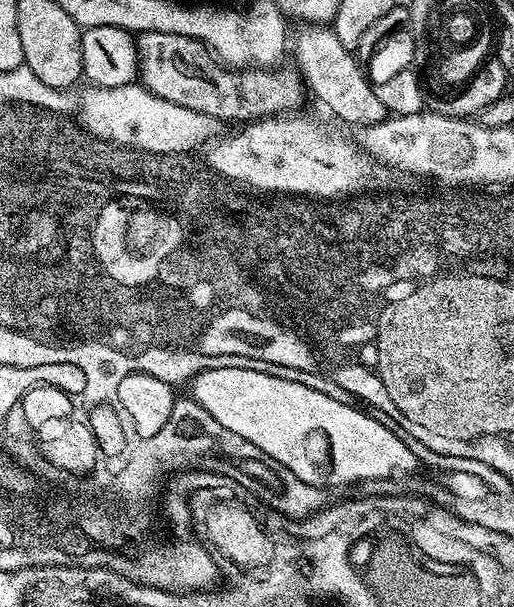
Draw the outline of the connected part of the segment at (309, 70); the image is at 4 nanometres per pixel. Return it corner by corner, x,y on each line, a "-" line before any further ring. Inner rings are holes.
308,23
299,32
299,37
294,37
293,52
295,60
299,63
298,75
302,83
311,87
311,92
332,112
332,117
338,118
346,125
364,124
370,126
379,124
387,119
387,107
377,98
375,89
364,71
355,59
352,49
341,46
334,27
321,24
-
307,83
307,84
306,84
-
335,115
335,116
334,116
-
343,119
343,120
342,120

